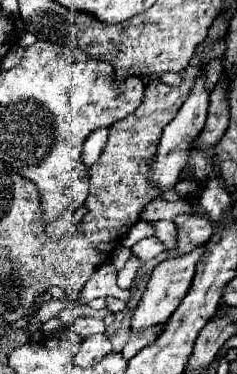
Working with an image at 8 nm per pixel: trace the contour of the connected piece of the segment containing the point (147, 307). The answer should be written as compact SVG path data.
M198 247L194 249L194 253L186 253L186 255L178 255L174 259L166 259L162 261L160 265L156 265L156 269L152 271L150 275L150 281L146 285L146 291L134 311L134 317L132 317L132 331L140 331L140 329L146 329L146 327L154 327L158 323L164 323L166 319L170 319L170 315L174 313L174 309L180 305L180 301L184 299L184 295L188 293L190 289L190 283L192 283L192 277L194 277L194 267L198 263L198 259L202 257L204 253L204 247Z

